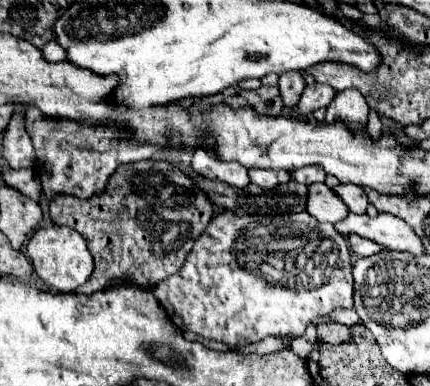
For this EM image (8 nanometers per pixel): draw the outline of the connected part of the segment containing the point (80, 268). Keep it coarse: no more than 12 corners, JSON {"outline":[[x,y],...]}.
{"outline":[[68,226],[36,230],[36,274],[76,292],[94,272],[86,240]]}

